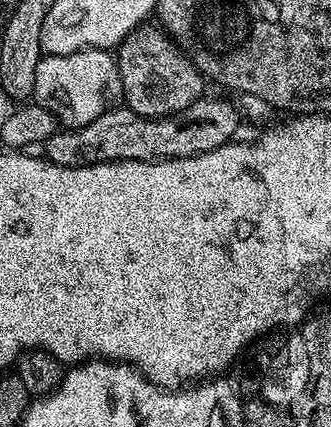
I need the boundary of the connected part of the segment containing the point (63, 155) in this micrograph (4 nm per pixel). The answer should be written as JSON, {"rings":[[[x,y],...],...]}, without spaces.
{"rings":[[[205,97],[177,115],[165,119],[147,119],[117,105],[102,113],[90,125],[75,129],[58,129],[46,143],[47,159],[63,167],[85,167],[95,163],[114,161],[150,161],[151,159],[181,159],[210,149],[218,149],[229,142],[239,125],[241,116],[224,99]]]}

